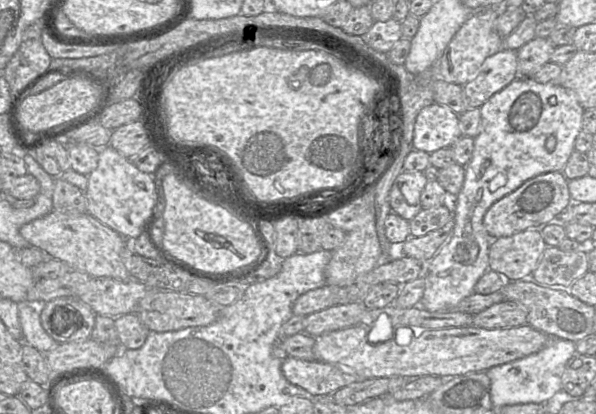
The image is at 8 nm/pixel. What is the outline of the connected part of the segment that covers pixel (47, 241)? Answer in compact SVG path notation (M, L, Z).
M53 210L23 225L19 232L32 247L42 250L49 258L66 263L71 270L85 273L91 278L132 279L122 262L126 239L89 213L66 215Z

